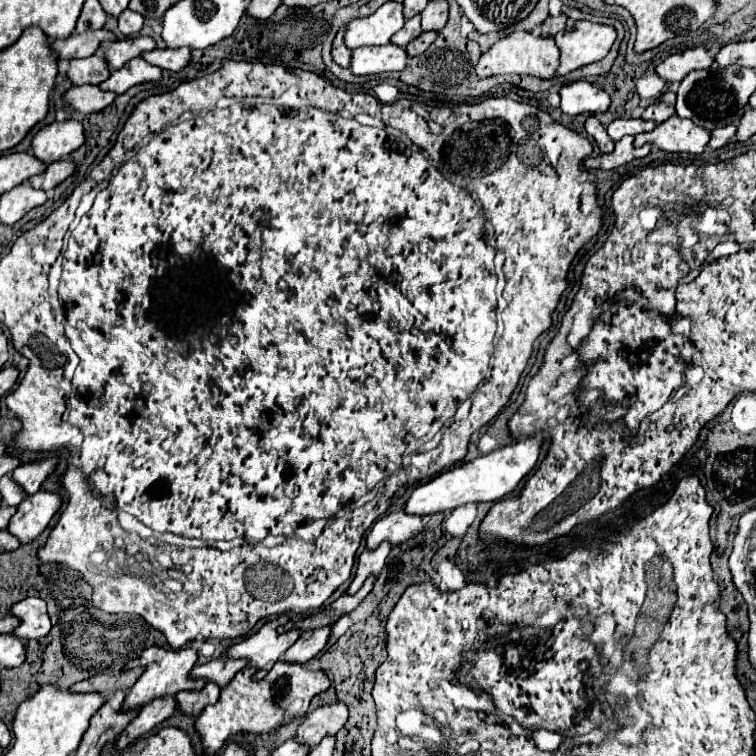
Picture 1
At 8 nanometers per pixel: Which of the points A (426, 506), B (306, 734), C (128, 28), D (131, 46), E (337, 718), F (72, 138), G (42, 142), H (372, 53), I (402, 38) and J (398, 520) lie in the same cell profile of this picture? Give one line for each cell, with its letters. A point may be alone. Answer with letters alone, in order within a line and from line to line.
A
B E
C
D
F G
H
I
J

